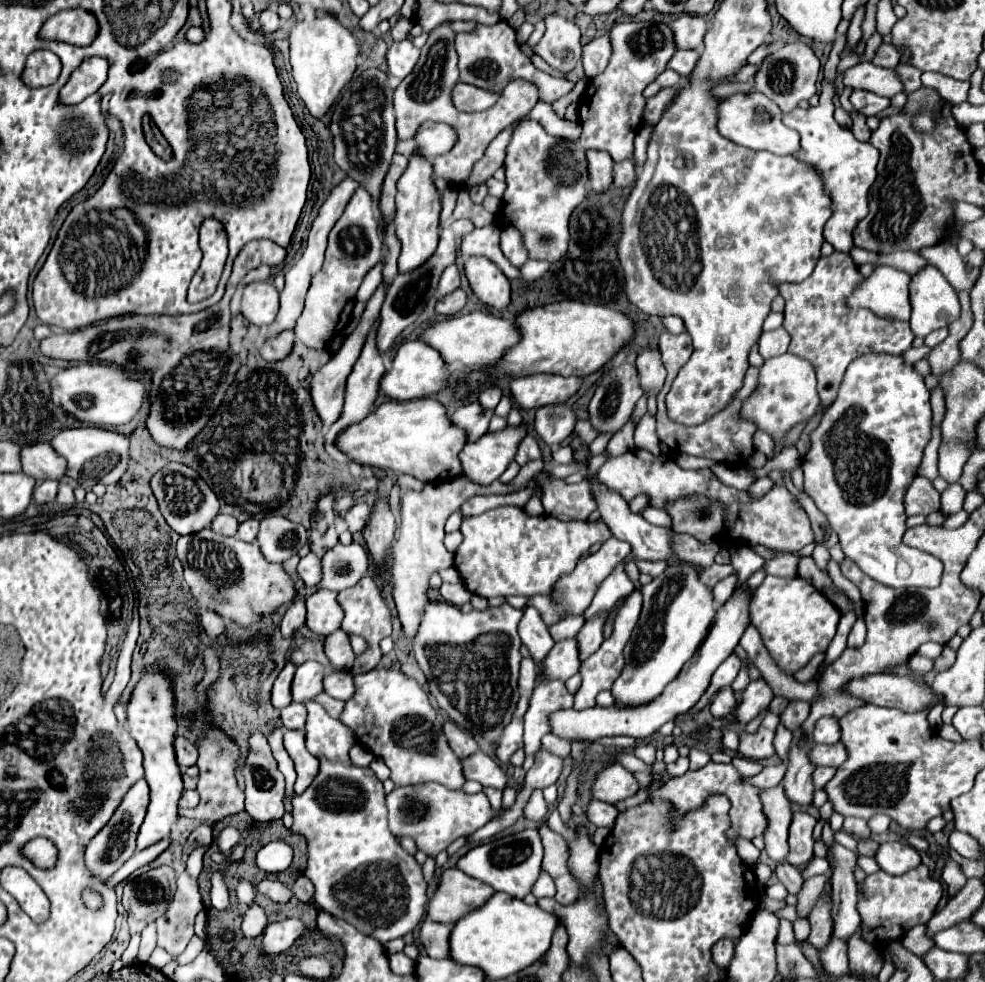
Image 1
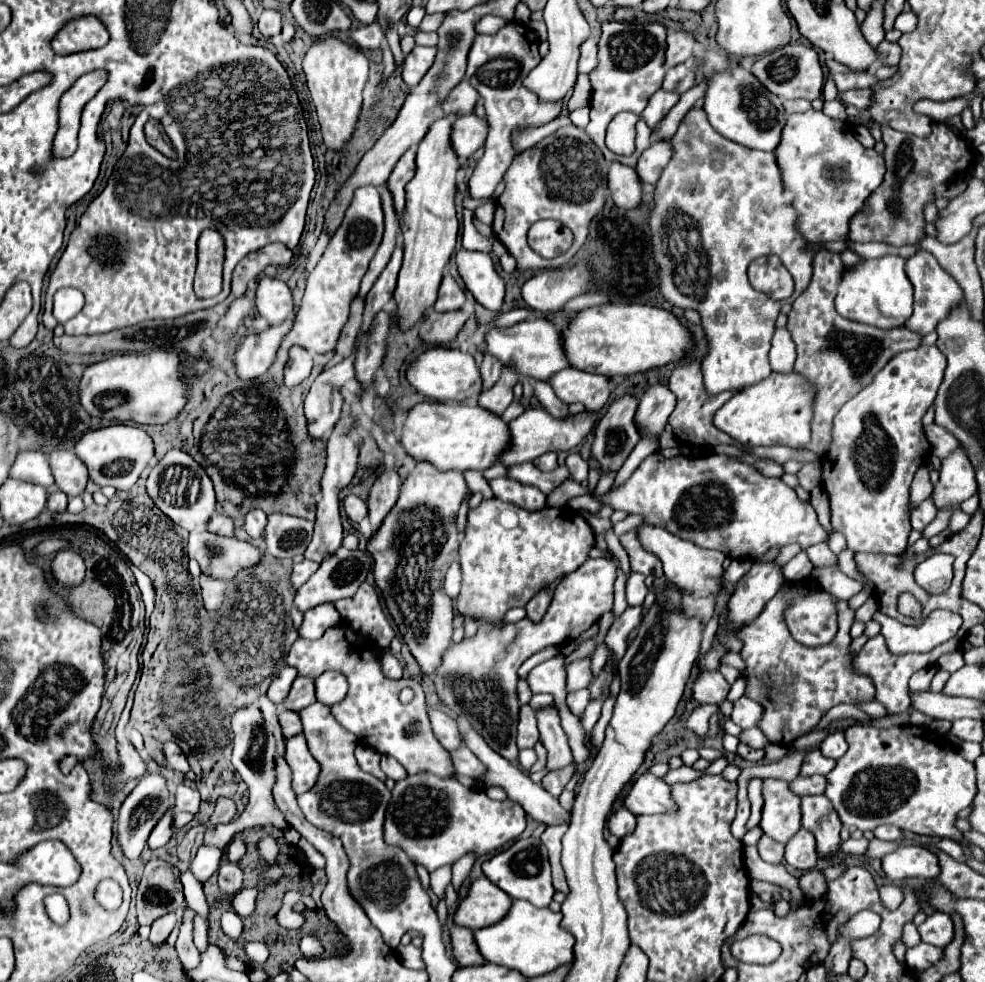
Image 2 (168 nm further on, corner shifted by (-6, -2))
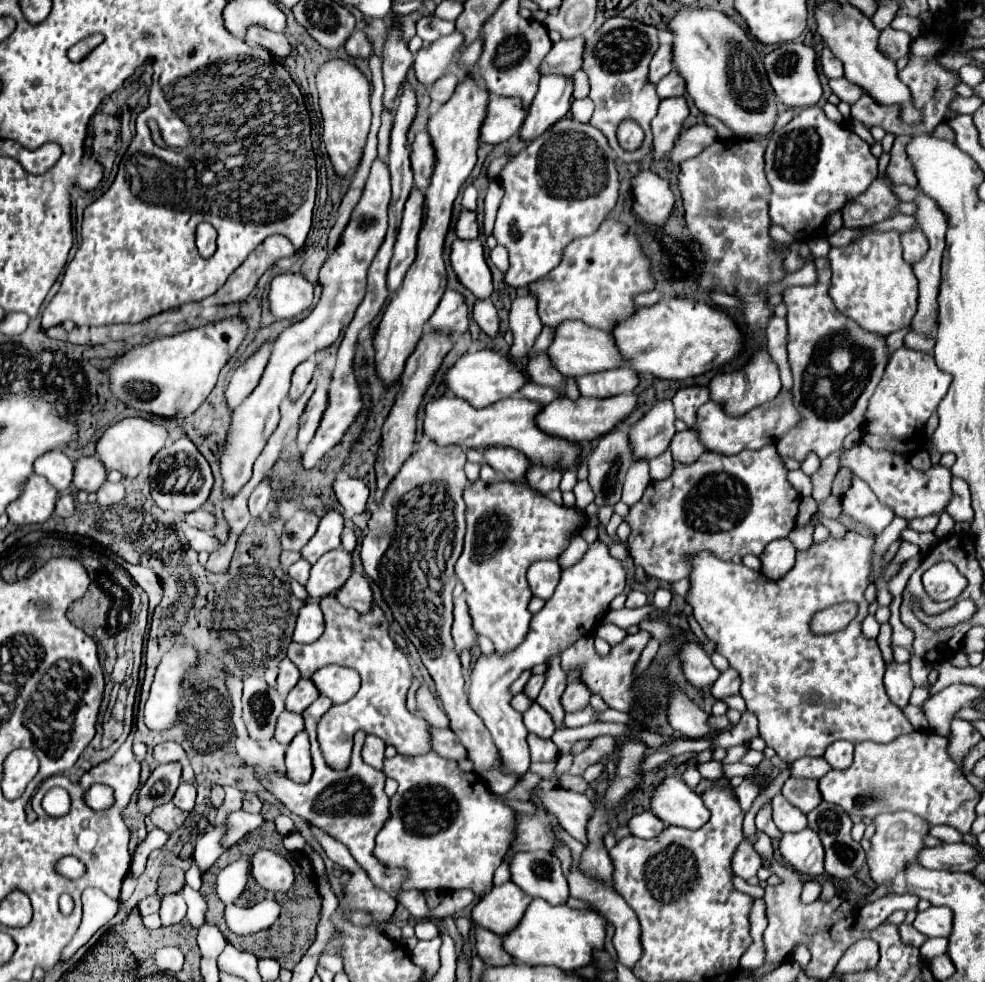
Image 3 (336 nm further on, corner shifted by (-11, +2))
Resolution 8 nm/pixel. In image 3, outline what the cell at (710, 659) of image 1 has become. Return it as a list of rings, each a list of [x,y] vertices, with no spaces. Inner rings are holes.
[[[788,538],[774,540],[772,544],[768,544],[768,548],[764,548],[764,552],[760,554],[760,560],[762,560],[760,572],[770,580],[778,580],[786,576],[794,566],[796,548]]]

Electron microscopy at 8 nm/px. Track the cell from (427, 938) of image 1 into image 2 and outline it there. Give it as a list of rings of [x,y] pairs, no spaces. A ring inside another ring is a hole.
[[[455,926],[451,930],[451,942],[453,942],[453,954],[461,966],[473,966],[473,964],[485,964],[485,958],[481,956],[473,930]]]

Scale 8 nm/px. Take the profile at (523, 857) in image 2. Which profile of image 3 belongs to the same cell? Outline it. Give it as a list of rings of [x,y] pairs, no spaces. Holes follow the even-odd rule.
[[[550,850],[518,852],[510,862],[510,880],[532,898],[544,898],[548,904],[564,904],[568,882],[562,876],[560,860]]]

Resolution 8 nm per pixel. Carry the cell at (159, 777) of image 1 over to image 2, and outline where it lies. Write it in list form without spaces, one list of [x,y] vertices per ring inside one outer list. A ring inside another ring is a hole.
[[[169,810],[161,820],[159,824],[153,828],[151,836],[149,836],[149,848],[155,850],[155,848],[161,848],[169,842],[171,834],[173,834],[173,828],[171,828],[171,820],[173,820],[173,812]]]

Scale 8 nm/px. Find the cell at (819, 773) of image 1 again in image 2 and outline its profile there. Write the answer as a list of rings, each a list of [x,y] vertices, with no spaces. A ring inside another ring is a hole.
[[[809,776],[809,778],[795,778],[791,784],[789,784],[789,790],[795,792],[799,798],[803,796],[813,796],[813,794],[823,794],[825,790],[825,776]]]

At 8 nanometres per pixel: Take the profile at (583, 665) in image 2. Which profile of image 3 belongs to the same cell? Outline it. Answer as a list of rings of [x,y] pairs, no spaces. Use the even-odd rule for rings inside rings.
[[[580,680],[570,682],[562,694],[562,706],[566,712],[584,708],[588,704],[588,700],[590,700],[590,692],[588,692],[588,688],[584,688],[584,684],[580,684]]]

